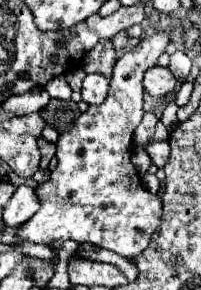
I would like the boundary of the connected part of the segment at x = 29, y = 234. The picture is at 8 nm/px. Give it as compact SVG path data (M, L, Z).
M170 21L168 27L140 39L136 47L126 51L114 65L104 103L100 107L90 105L88 111L78 117L72 131L58 137L58 165L52 171L50 181L38 185L36 195L42 199L42 207L20 227L20 241L88 241L128 259L140 255L150 245L150 239L162 221L162 199L144 189L134 165L130 163L132 137L144 113L142 77L146 69L156 65L160 55L166 53L174 31L180 27L180 21Z

